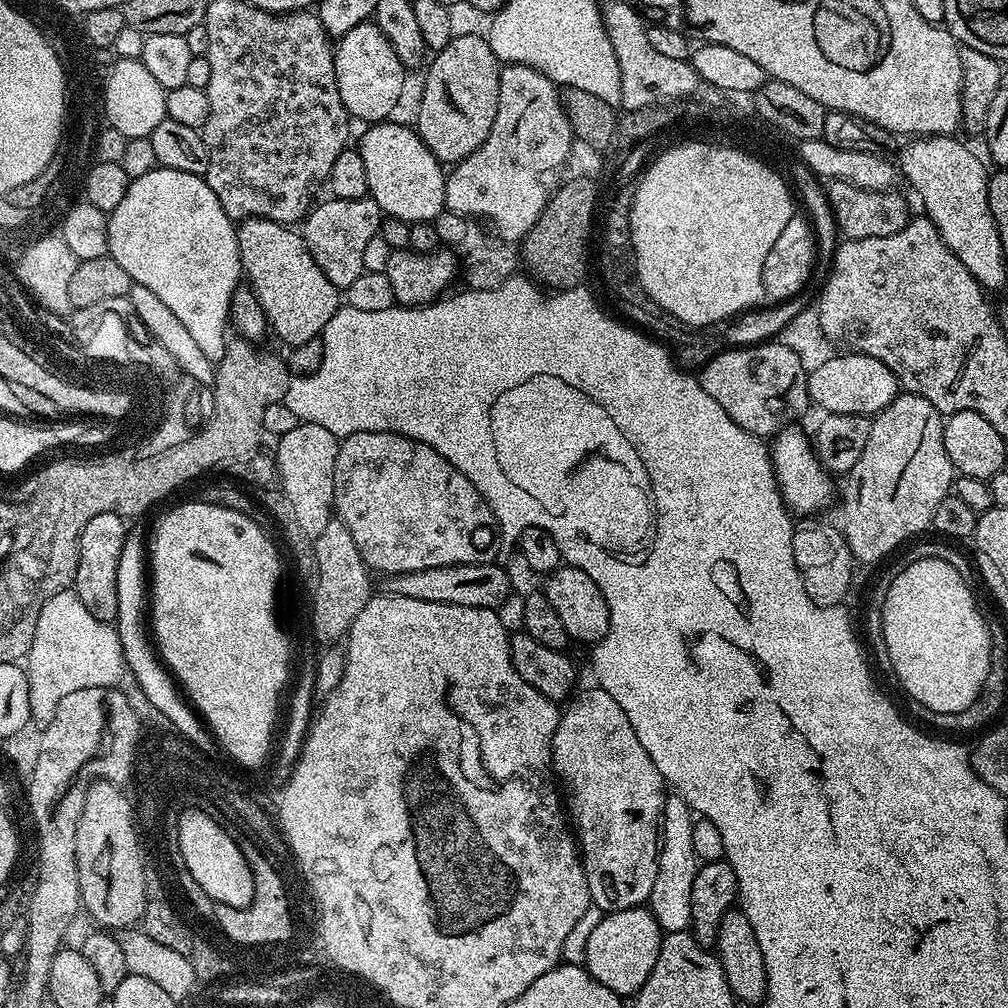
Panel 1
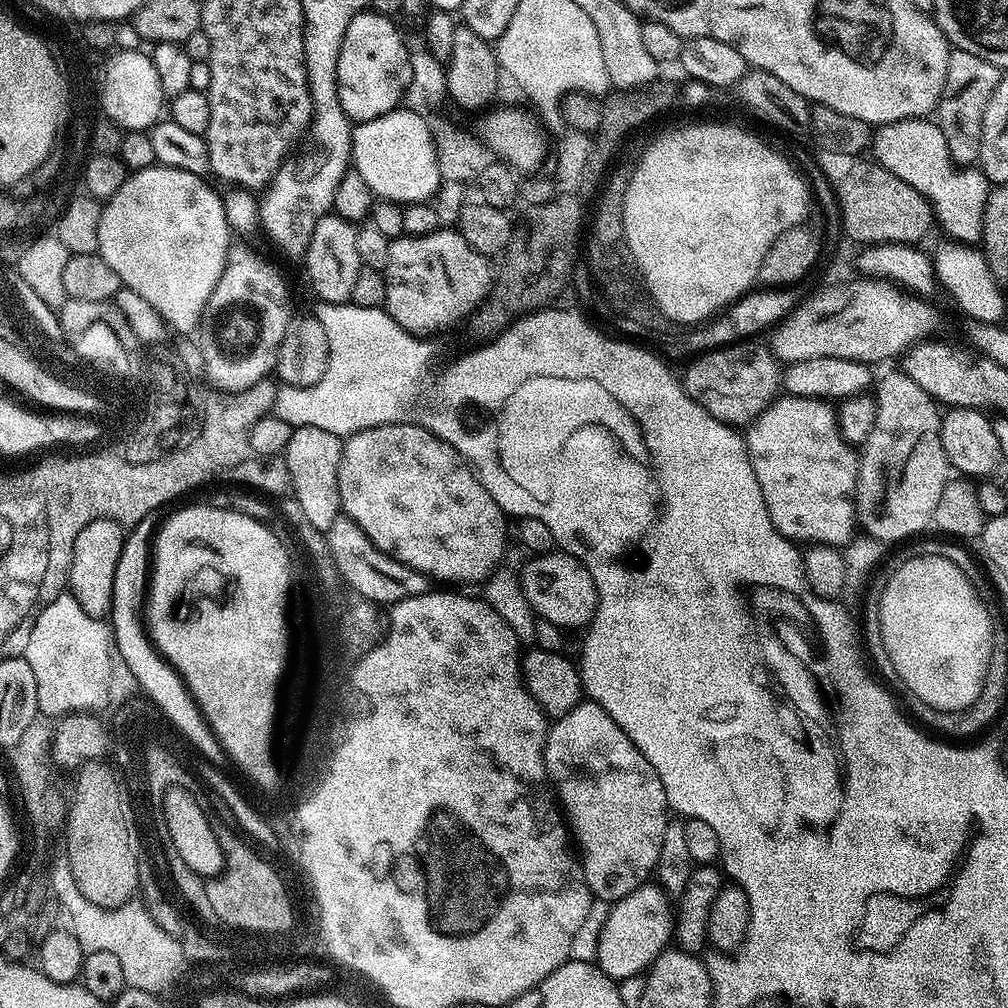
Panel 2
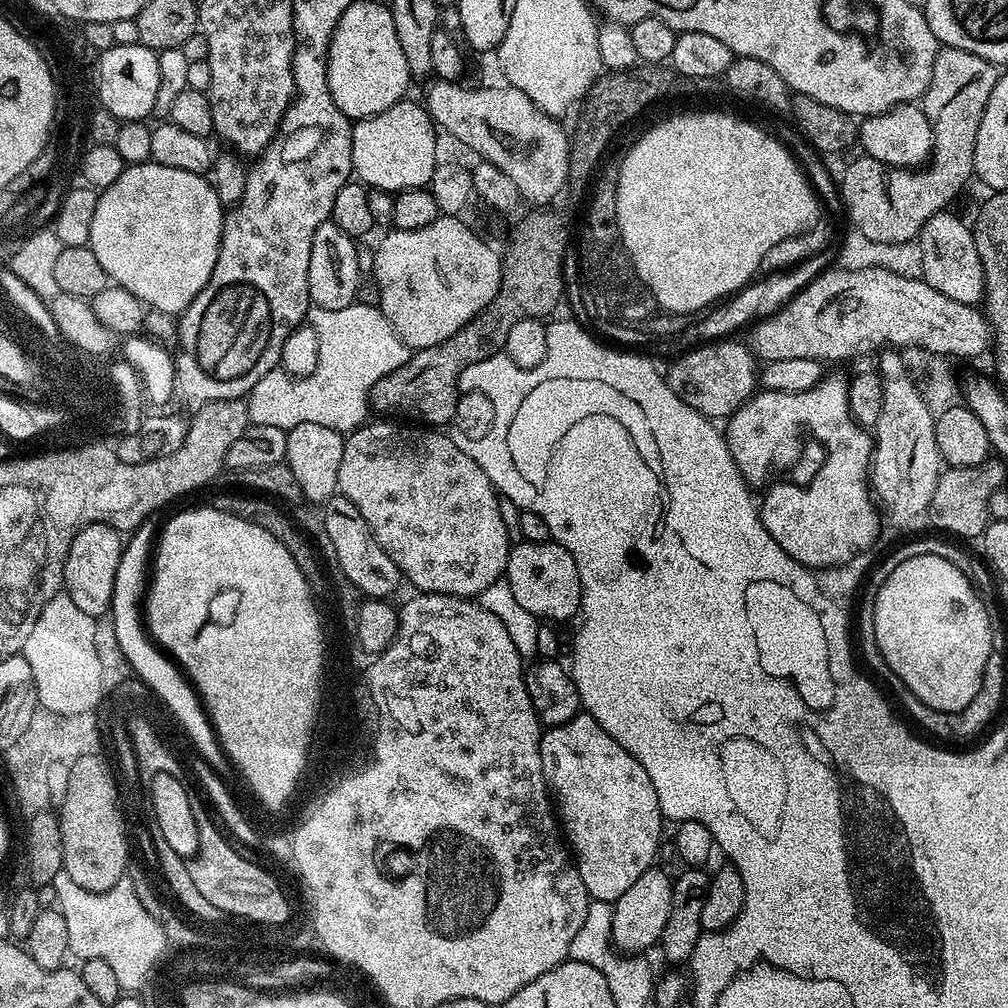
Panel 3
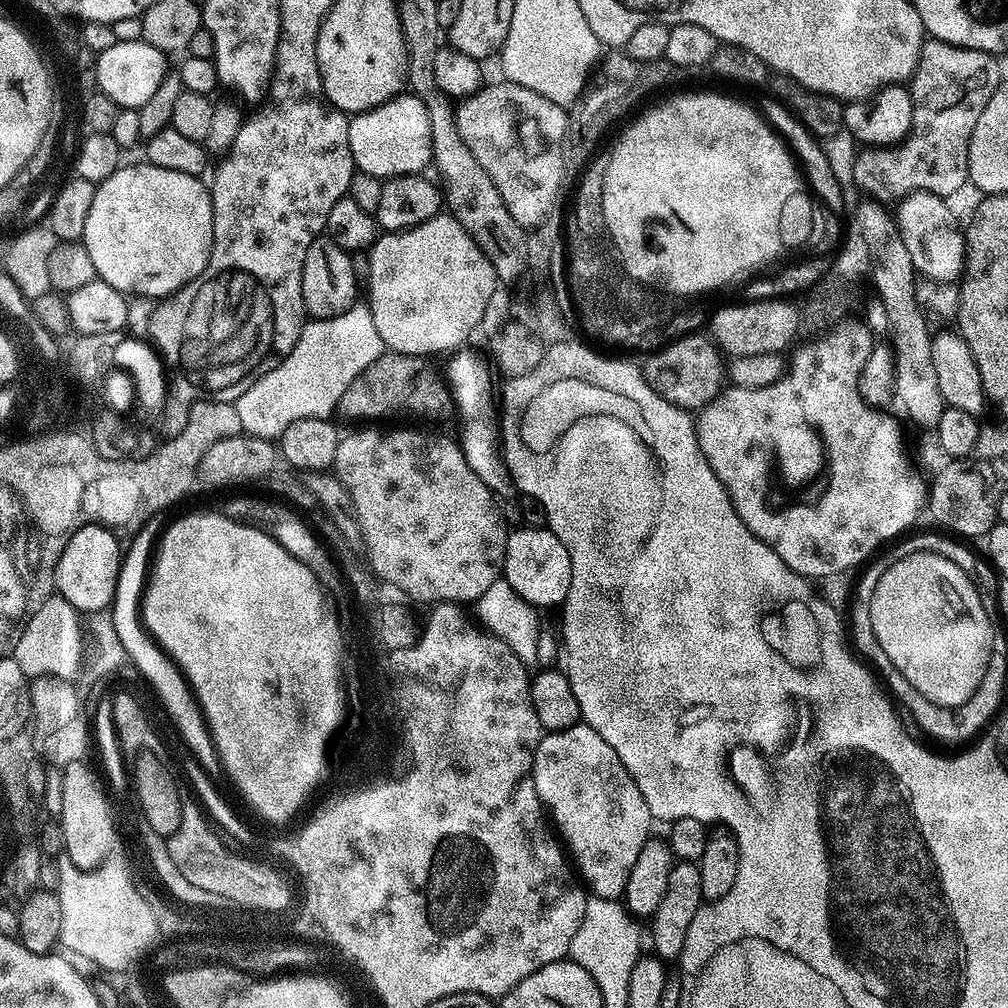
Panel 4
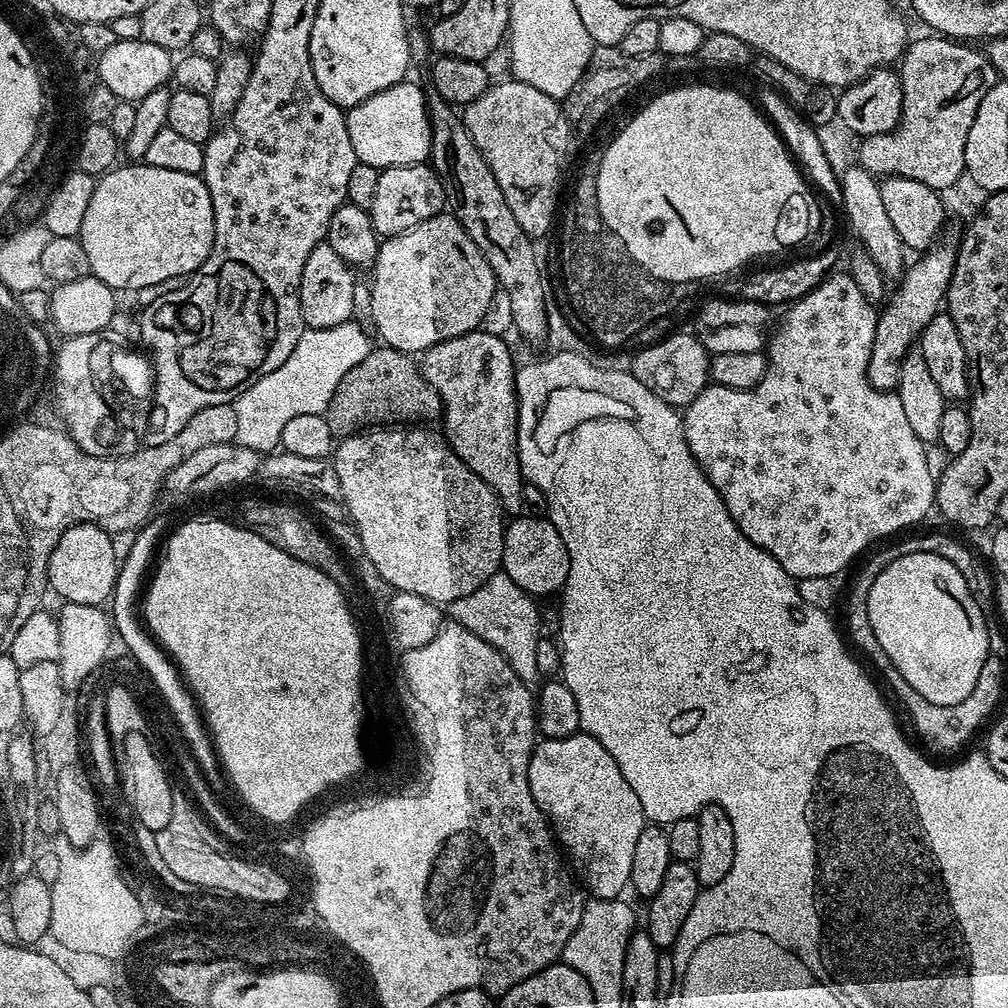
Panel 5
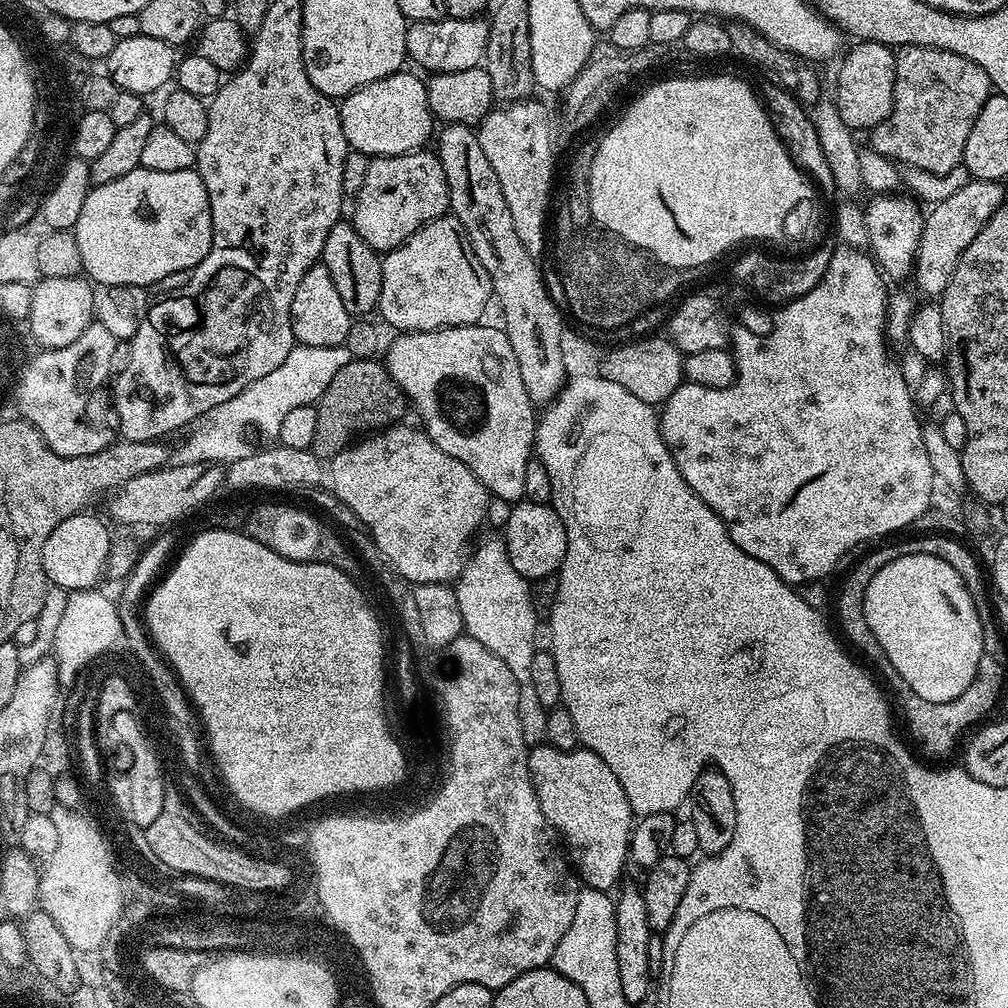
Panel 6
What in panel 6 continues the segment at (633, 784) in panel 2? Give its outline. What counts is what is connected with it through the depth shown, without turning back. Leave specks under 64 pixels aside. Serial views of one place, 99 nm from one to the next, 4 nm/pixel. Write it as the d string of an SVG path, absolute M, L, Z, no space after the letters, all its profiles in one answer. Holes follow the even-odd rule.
M543 742L528 753L528 773L532 776L542 814L546 814L546 818L556 829L569 861L575 865L577 877L587 887L596 888L599 892L608 892L612 887L615 889L621 883L619 880L624 872L624 863L627 865L630 860L634 817L630 802L626 798L626 790L622 790L622 782L614 778L614 770L610 770L610 766L606 766L606 762L598 758L598 754L583 746L577 746L567 752Z

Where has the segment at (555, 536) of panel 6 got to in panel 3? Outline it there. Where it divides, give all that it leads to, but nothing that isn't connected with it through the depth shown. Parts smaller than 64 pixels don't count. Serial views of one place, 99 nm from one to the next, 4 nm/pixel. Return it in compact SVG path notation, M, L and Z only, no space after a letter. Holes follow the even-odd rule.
M555 542L516 543L508 550L506 579L519 605L544 622L573 619L580 610L580 579L572 555Z

